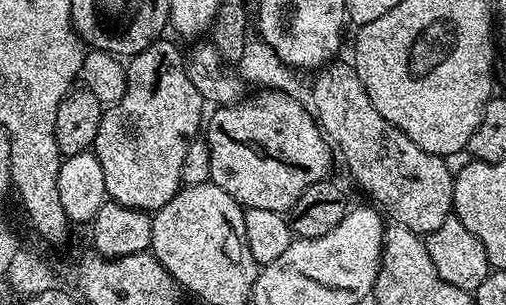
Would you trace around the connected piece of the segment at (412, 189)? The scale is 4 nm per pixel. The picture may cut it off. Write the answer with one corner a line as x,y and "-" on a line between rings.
331,62
321,69
317,73
318,81
310,88
310,96
314,99
312,103
313,111
316,113
316,119
325,135
329,137
333,143
342,150
343,156
346,158
346,166
350,170
351,174
354,175
354,180
371,196
373,203
377,205
379,209
393,223
402,224
408,230
417,232
419,234
429,234
434,232
439,226
443,224
445,220
451,219
452,209
454,207
454,176
448,170
445,159
440,156
433,156
427,152
422,152
420,146
416,146
416,142
412,142
412,138
408,138
404,133
399,130
396,126
392,126
386,121
381,114
376,110
376,106
372,106
372,98
368,98
368,94
364,90
364,86
360,82
360,78
356,74
356,70
349,63
338,64
339,62

